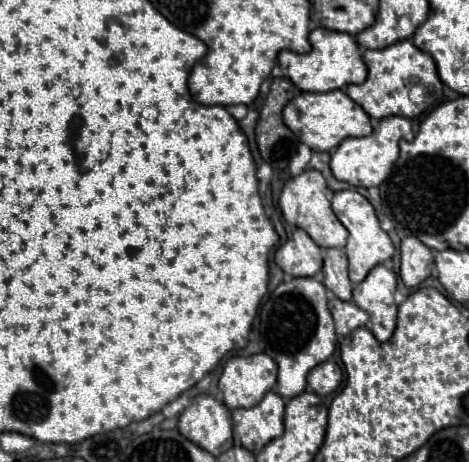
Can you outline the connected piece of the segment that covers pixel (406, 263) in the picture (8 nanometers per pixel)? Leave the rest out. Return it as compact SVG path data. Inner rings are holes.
M408 236L402 240L400 252L402 252L402 266L400 266L402 282L408 288L418 286L432 272L434 266L432 250L426 244L422 244L416 236Z

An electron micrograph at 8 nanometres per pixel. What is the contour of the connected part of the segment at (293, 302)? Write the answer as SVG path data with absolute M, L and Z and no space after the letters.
M292 278L290 282L282 282L266 300L262 308L262 336L264 336L264 352L278 364L278 382L274 386L274 392L278 392L282 398L294 398L306 390L306 376L308 372L328 360L336 350L336 332L334 332L334 320L328 310L328 296L326 288L318 278Z

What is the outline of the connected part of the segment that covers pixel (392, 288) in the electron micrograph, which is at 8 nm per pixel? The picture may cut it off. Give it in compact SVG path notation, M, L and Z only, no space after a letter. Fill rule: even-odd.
M378 264L370 270L370 274L354 286L354 304L368 312L372 322L372 334L386 342L390 340L394 328L396 328L396 274L386 268L384 264Z

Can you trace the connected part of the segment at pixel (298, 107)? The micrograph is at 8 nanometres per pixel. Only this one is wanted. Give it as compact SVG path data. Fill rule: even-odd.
M332 90L324 94L302 92L290 100L284 108L284 124L298 136L298 140L316 152L328 152L336 148L344 138L368 136L372 132L370 116L342 90Z

